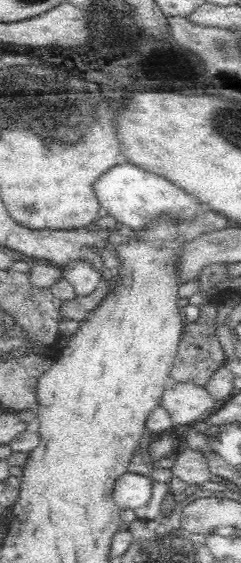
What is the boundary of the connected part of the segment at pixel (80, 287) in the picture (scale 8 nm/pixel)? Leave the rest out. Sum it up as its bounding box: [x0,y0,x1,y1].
[63,260,105,296]

